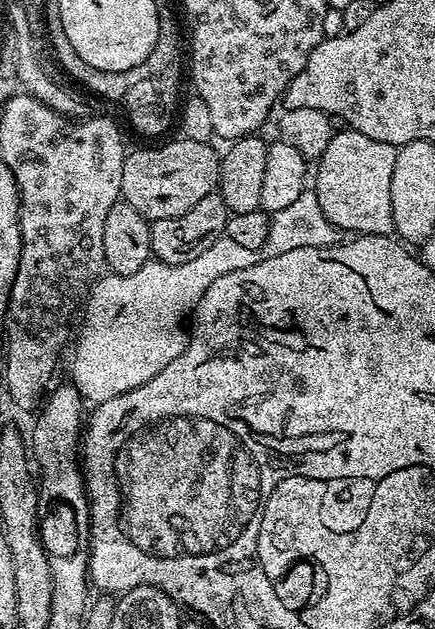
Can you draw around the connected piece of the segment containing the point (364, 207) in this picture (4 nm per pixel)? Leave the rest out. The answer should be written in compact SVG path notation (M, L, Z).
M349 127L335 132L328 151L318 158L318 178L313 178L314 194L320 199L324 215L338 229L350 235L384 237L394 233L392 219L392 167L396 167L398 149L368 139Z

